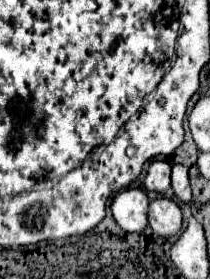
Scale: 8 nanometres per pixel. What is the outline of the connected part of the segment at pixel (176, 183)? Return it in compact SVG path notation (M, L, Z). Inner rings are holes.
M172 165L172 191L180 201L184 201L184 203L192 201L192 191L190 191L190 183L188 183L188 169L184 165Z

